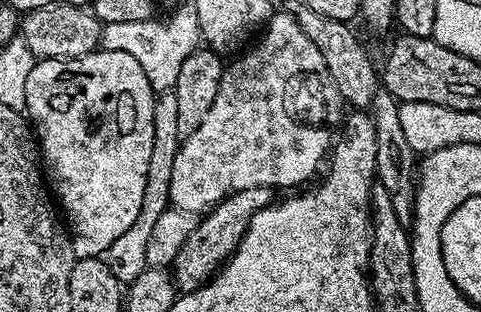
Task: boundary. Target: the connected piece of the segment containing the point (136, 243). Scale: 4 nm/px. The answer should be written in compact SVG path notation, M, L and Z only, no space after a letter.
M172 91L159 92L154 98L152 111L152 159L148 159L148 175L144 183L144 199L140 203L140 215L136 215L136 223L114 240L112 247L108 247L104 254L107 267L116 275L116 279L123 286L129 287L147 269L148 239L152 236L152 227L156 227L156 219L164 215L164 211L171 208L170 184L172 183L172 163L176 159L176 151L182 144L184 134L176 120L176 95Z

